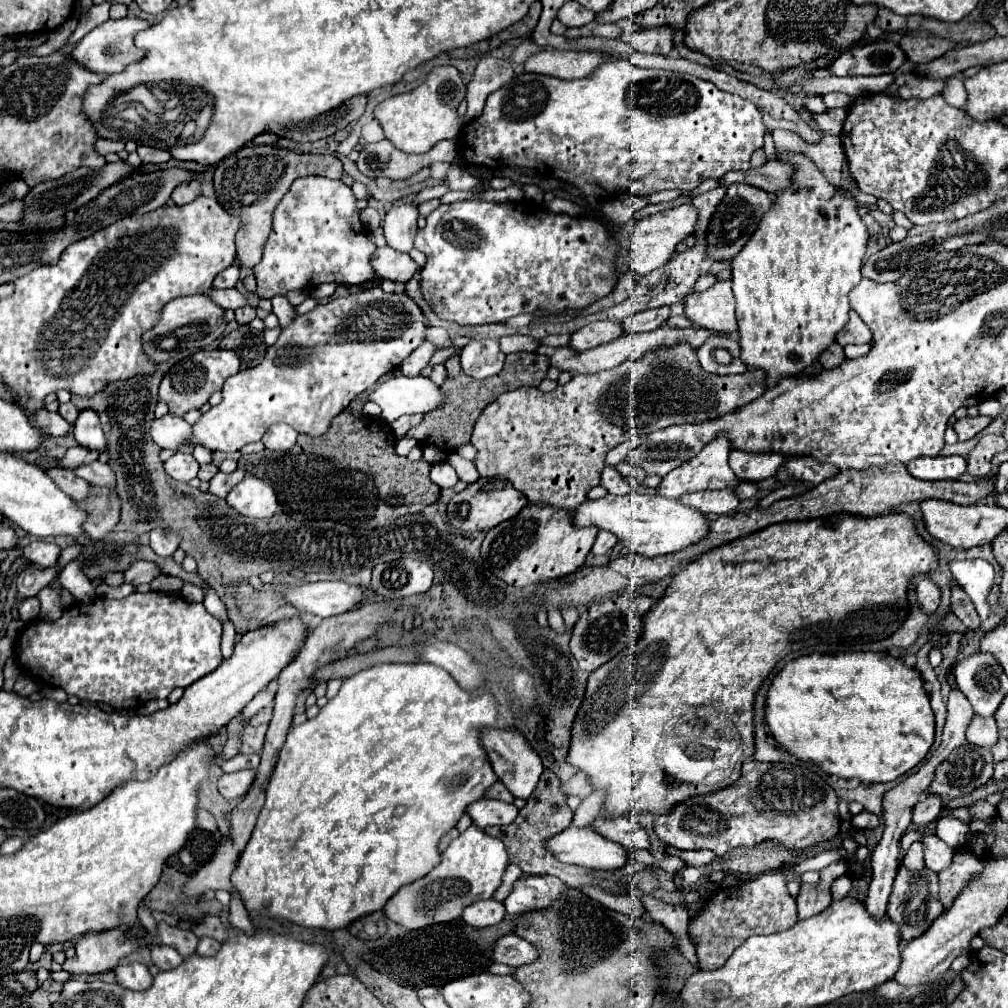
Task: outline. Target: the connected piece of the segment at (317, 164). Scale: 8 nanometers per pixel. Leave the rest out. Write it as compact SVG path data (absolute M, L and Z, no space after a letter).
M248 145L218 163L214 171L214 189L218 203L238 215L244 227L236 233L236 259L242 267L254 267L262 259L264 243L272 229L272 211L276 203L288 193L290 185L304 175L342 177L342 163L334 155L300 155L272 145Z

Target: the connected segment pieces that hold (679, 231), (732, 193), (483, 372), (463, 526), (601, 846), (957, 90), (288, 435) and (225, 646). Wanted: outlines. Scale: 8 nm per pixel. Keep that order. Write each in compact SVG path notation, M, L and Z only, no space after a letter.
M692 203L640 219L630 233L626 269L634 271L640 277L640 275L646 275L646 273L666 265L672 259L672 255L676 253L676 245L696 231L696 221L698 221L698 209Z
M734 183L728 187L726 197L722 199L722 203L718 205L712 223L708 227L708 255L712 259L732 259L734 255L738 255L738 251L748 243L748 239L752 237L752 233L756 231L758 223L762 221L764 213L770 211L770 207L774 205L774 195L748 185L748 183Z
M496 339L470 341L460 351L462 371L474 379L486 379L502 371L504 353L498 347Z
M480 479L452 497L452 501L448 503L448 519L460 531L488 531L488 529L496 527L498 523L518 515L520 509L526 505L528 505L526 495L516 491L510 481L504 481L502 487L496 485L490 491L486 491L486 489L482 489L482 479Z
M570 825L568 829L550 837L544 847L562 863L596 871L620 869L628 861L628 851L620 847L620 843L612 843L588 827Z
M952 77L952 79L946 79L946 87L942 89L940 93L948 105L954 105L954 107L964 107L964 99L966 99L966 89L962 85L962 79L960 77Z
M276 423L264 433L262 443L272 451L288 451L296 443L296 437L298 433L292 427L288 427L286 423Z
M232 621L224 623L224 635L222 635L222 657L228 659L234 651L234 643L236 643L236 631Z

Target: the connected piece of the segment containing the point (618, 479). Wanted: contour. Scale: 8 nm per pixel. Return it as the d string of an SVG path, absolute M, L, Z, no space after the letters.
M610 465L604 467L602 477L600 477L600 485L612 495L628 495L632 491L632 485Z

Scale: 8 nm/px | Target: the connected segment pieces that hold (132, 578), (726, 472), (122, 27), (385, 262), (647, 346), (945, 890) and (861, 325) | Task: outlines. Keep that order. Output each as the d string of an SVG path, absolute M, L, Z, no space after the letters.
M138 561L128 571L124 571L124 579L130 585L140 585L140 583L150 583L160 573L162 573L162 569L156 563L152 563L152 561Z
M719 433L706 447L704 451L700 451L700 455L692 457L690 461L682 463L680 467L672 469L666 477L662 477L660 485L658 485L658 495L668 497L668 499L680 499L686 493L694 493L694 491L704 491L704 489L730 489L740 485L744 480L739 479L732 473L728 465L728 457L730 454L730 442L725 433Z
M124 17L124 19L108 19L106 23L98 25L94 31L90 31L82 41L78 41L76 49L72 51L72 57L76 61L80 61L80 65L84 65L86 69L90 71L96 71L96 73L120 73L124 71L130 63L138 63L144 59L144 51L138 49L134 45L134 35L138 31L144 31L148 29L152 23L150 21L144 21L144 19L130 19L130 17Z
M378 247L372 253L372 269L376 277L388 279L394 283L406 283L416 273L416 263L398 251L392 251L392 247Z
M662 325L660 329L652 331L652 333L640 333L640 335L622 335L620 339L612 341L612 343L606 343L606 345L600 345L600 347L594 347L594 349L588 349L588 351L574 351L570 347L548 347L548 345L540 345L534 353L536 355L544 355L550 359L550 367L556 367L560 371L568 371L572 375L578 375L578 373L598 373L598 371L604 371L604 369L612 369L616 365L620 365L622 361L626 359L638 359L640 355L652 351L654 347L660 347L660 345L676 345L676 343L682 343L682 341L688 341L694 349L698 349L708 337L712 335L722 335L722 333L714 333L714 331L708 331L708 329L670 329L666 325Z
M962 847L954 853L952 865L940 873L940 901L944 907L952 903L952 899L962 891L962 887L968 883L970 875L976 875L982 869L982 861L968 851L968 847Z
M850 311L850 321L848 321L848 325L840 331L840 335L838 335L838 345L850 345L850 343L870 343L872 341L872 333L870 333L870 329L866 327L866 323L854 313L854 311Z

